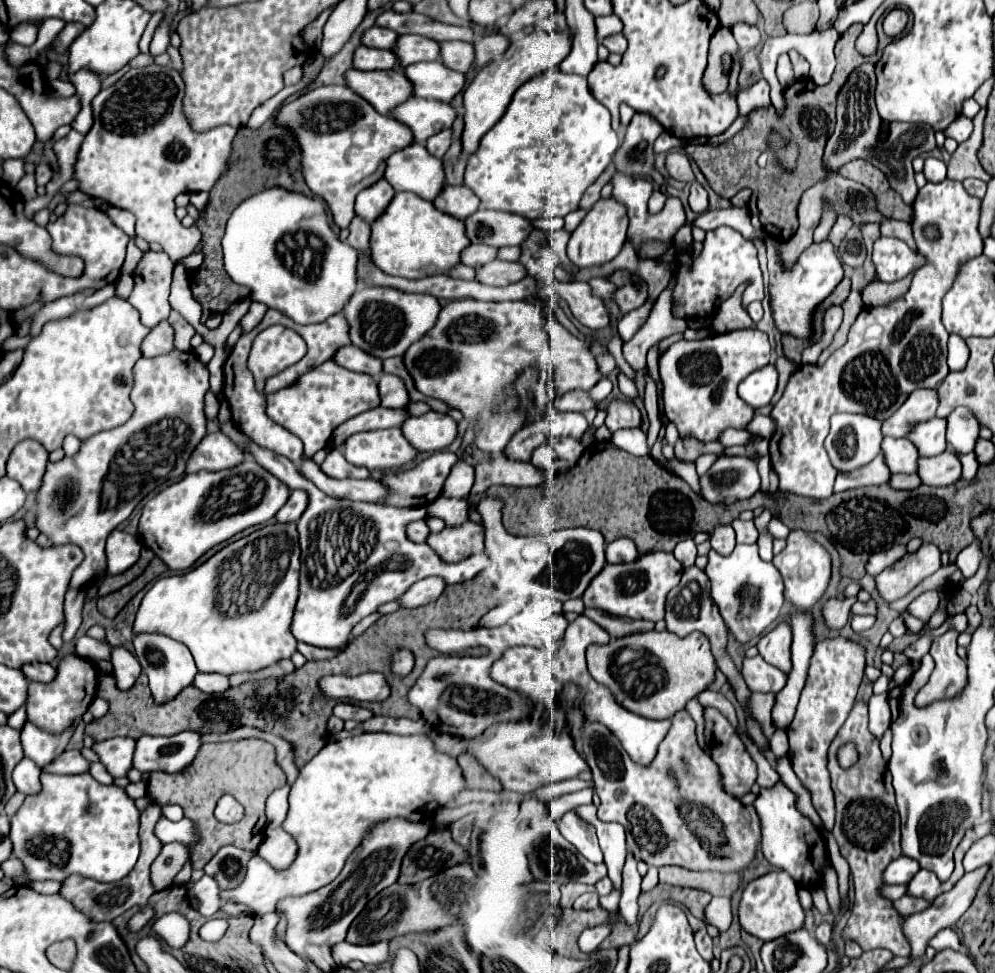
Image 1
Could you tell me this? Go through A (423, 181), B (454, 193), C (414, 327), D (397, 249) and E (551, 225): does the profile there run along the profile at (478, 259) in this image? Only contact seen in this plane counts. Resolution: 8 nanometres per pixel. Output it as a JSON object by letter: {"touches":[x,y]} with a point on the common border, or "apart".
{"A":"apart","B":"apart","C":"apart","D":{"touches":[461,251]},"E":"apart"}

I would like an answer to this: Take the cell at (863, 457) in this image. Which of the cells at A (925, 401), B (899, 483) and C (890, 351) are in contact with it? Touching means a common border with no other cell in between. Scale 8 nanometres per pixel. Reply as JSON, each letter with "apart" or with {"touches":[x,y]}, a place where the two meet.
{"A":{"touches":[881,429]},"B":"apart","C":{"touches":[829,431]}}

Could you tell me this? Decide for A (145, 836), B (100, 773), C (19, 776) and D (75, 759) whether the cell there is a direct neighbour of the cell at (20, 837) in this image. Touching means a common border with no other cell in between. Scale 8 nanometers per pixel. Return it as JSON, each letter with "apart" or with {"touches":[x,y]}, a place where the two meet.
{"A":{"touches":[121,877]},"B":{"touches":[98,780]},"C":{"touches":[39,786]},"D":{"touches":[64,774]}}

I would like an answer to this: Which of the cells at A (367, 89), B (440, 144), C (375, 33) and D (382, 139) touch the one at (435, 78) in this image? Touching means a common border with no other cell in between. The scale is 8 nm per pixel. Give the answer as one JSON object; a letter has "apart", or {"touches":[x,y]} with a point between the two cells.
{"A":{"touches":[408,81]},"B":"apart","C":"apart","D":"apart"}

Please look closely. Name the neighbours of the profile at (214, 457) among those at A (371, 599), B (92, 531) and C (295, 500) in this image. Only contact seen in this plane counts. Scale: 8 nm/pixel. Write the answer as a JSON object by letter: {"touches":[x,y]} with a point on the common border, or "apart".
{"A":{"touches":[233,442]},"B":{"touches":[191,453]},"C":"apart"}

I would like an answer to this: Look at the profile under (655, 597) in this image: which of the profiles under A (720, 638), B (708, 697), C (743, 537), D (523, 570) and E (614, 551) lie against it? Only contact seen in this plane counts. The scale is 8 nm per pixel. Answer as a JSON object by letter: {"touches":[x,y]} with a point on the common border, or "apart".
{"A":{"touches":[669,591]},"B":"apart","C":"apart","D":{"touches":[591,579]},"E":{"touches":[624,562]}}

